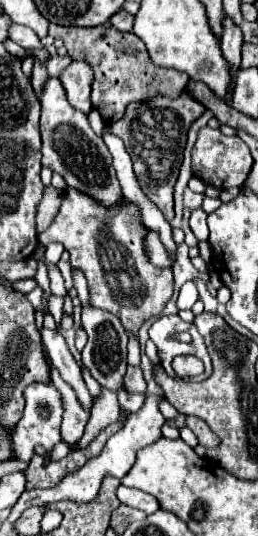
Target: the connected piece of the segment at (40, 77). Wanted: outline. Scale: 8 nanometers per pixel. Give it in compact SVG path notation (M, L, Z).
M28 52L28 56L34 58L34 68L32 68L32 86L34 86L36 96L40 96L40 94L42 94L42 84L48 80L48 72L46 72L44 64L42 64L32 52Z

